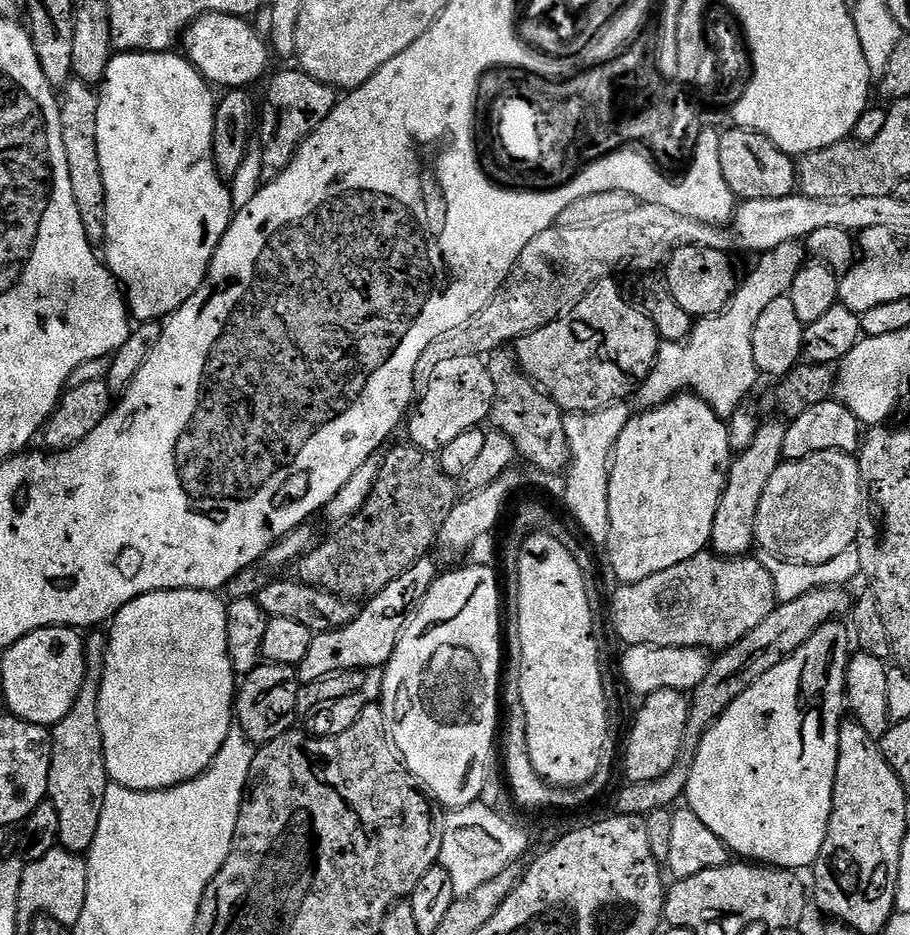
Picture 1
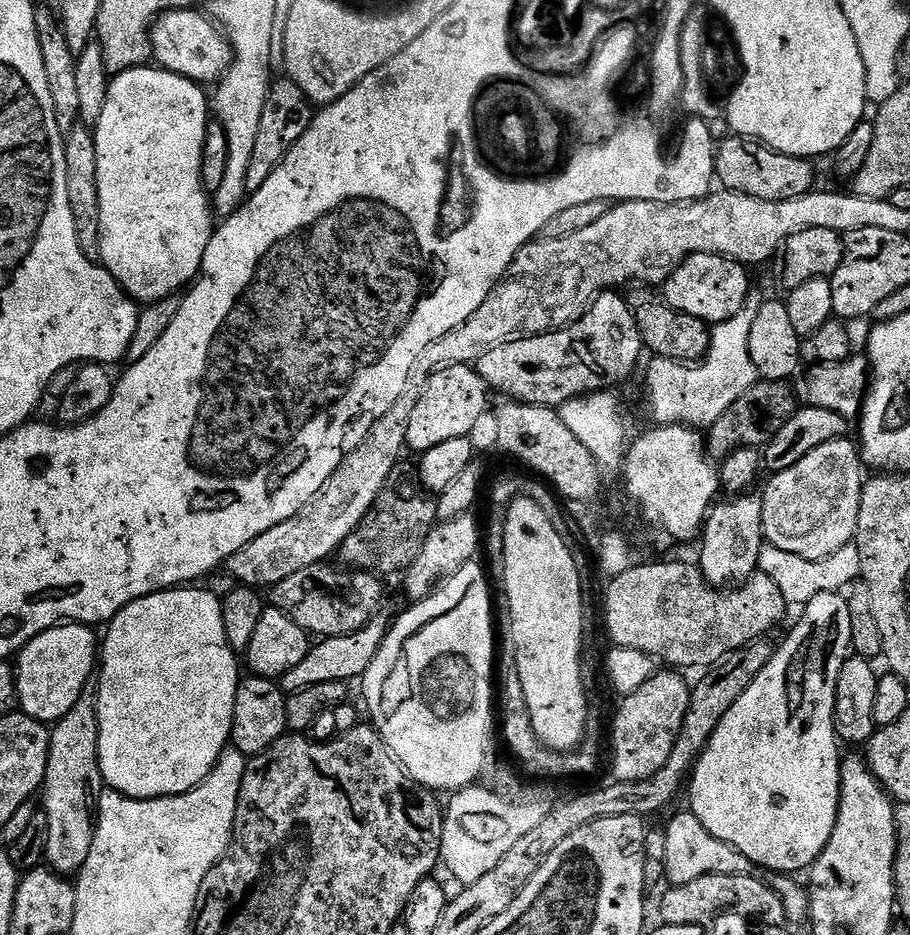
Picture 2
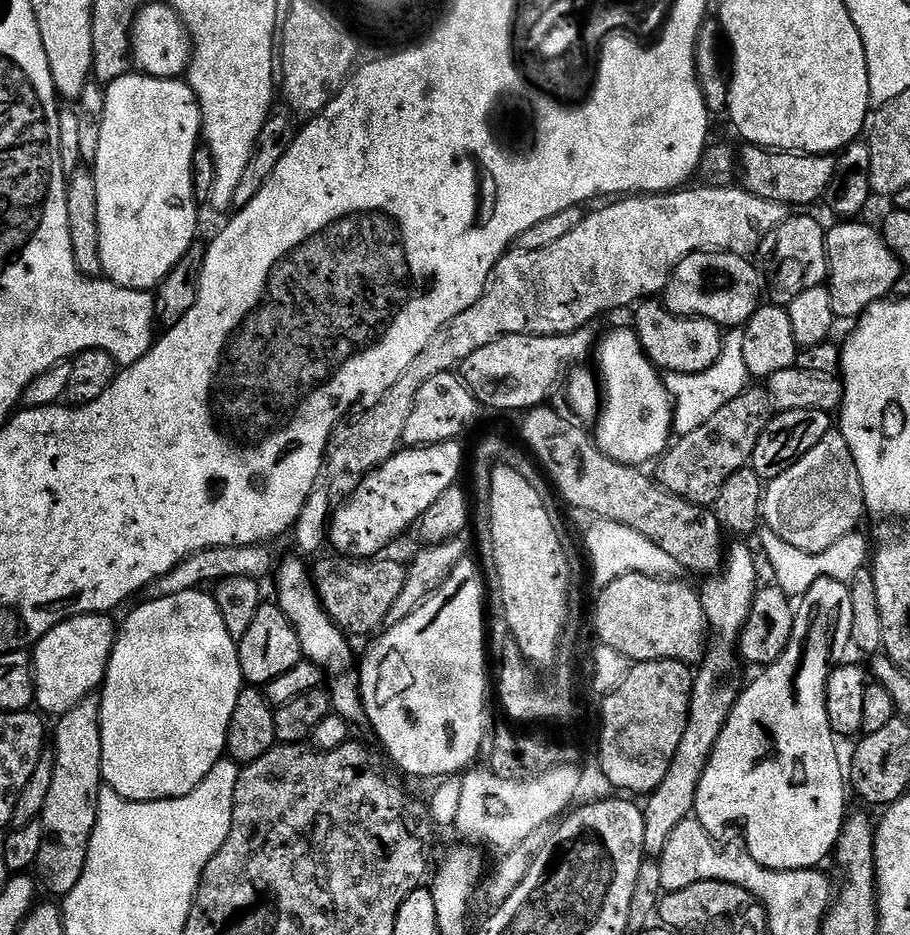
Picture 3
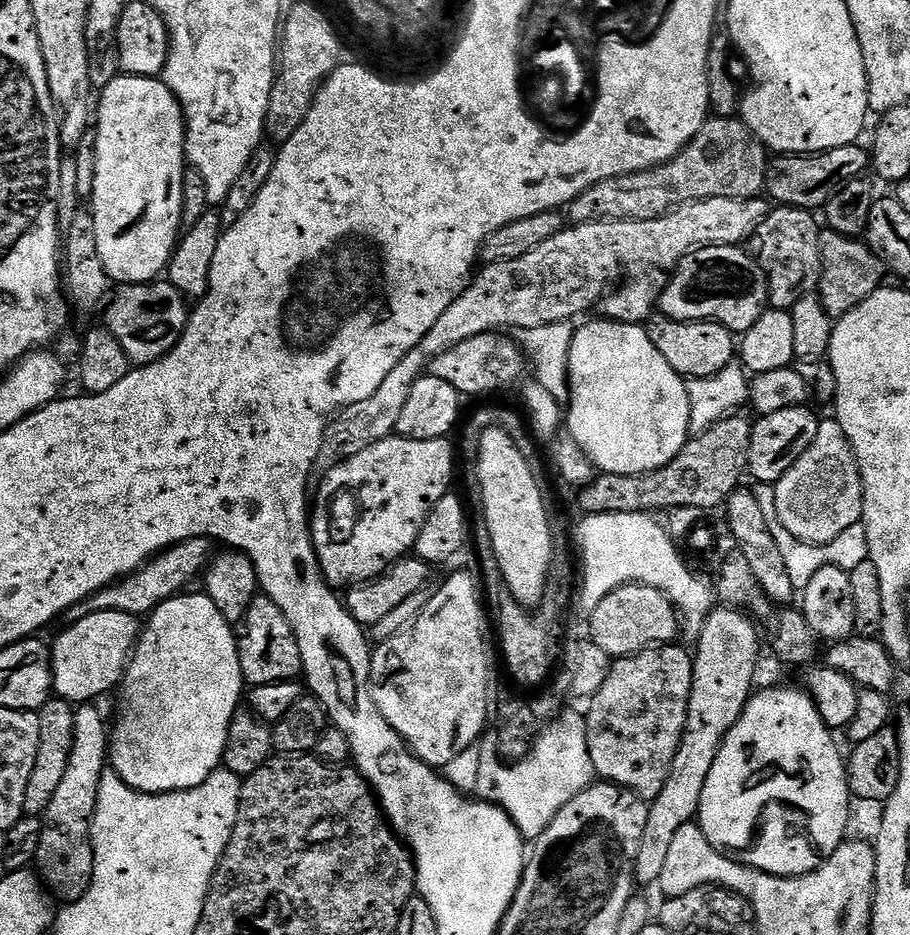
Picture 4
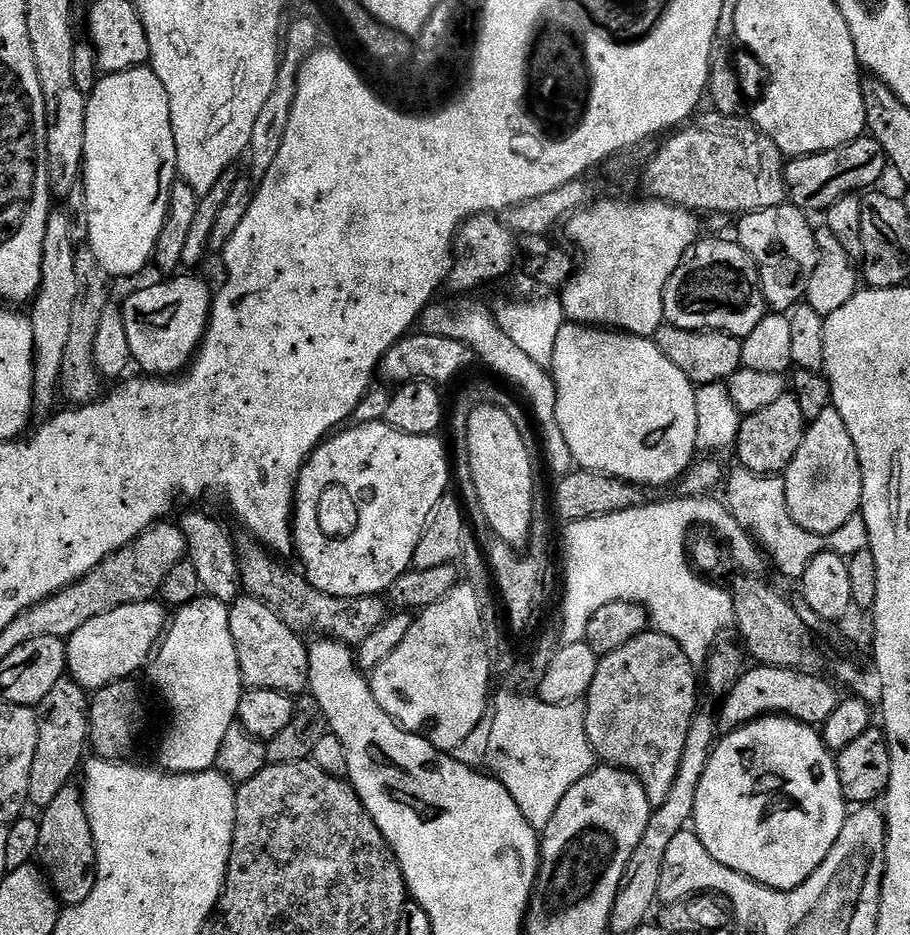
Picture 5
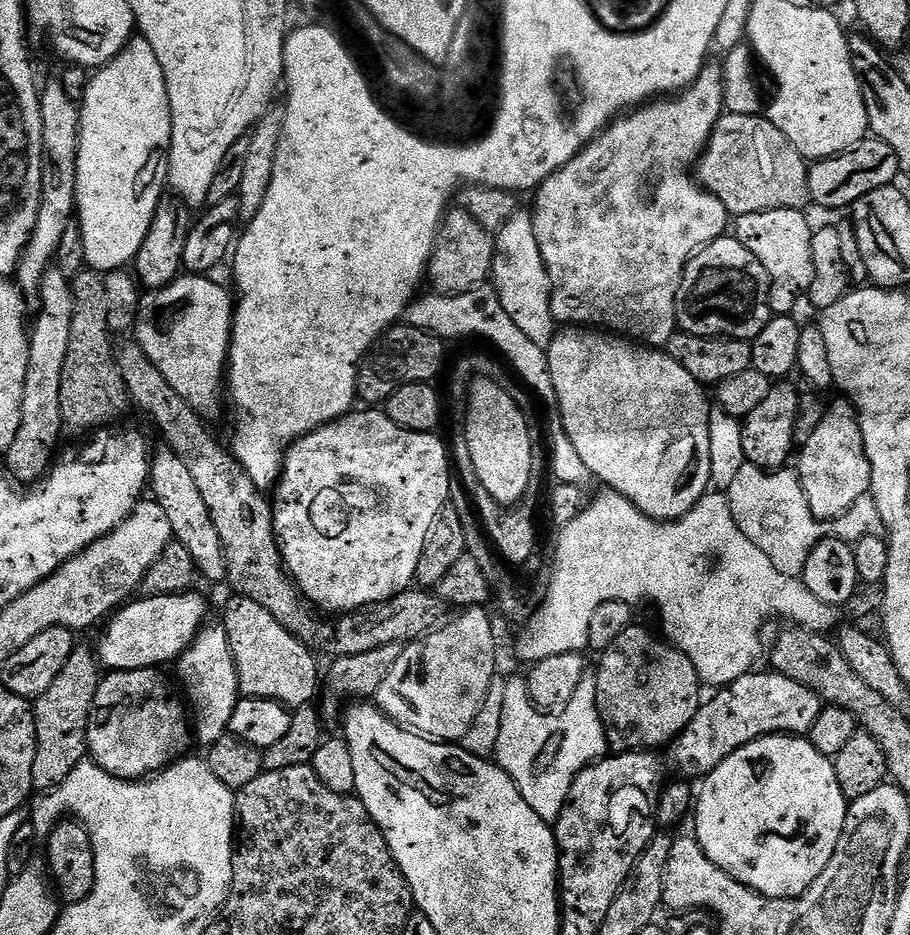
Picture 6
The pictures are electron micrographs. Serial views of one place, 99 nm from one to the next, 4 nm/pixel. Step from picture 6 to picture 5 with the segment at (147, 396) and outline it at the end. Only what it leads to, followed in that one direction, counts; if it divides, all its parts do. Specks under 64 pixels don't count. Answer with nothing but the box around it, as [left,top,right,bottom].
[236,538,390,646]

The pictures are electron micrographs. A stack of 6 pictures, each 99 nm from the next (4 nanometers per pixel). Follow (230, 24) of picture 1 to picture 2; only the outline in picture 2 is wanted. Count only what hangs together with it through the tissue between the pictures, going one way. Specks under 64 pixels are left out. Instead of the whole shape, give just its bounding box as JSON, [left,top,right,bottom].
[152,7,232,86]

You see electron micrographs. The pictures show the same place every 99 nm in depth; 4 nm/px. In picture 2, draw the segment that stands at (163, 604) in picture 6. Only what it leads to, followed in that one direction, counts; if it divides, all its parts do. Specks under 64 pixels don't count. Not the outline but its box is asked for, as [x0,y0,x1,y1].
[14,622,98,726]

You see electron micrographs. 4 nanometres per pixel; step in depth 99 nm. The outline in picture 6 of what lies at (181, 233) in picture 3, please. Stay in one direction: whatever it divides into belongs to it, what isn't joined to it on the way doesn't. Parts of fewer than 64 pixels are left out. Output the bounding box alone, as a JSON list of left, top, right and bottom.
[76,38,172,274]

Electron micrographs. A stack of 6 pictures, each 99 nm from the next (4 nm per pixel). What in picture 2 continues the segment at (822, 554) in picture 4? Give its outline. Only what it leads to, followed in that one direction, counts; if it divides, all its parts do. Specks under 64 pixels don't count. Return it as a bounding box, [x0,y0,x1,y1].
[759,542,861,606]

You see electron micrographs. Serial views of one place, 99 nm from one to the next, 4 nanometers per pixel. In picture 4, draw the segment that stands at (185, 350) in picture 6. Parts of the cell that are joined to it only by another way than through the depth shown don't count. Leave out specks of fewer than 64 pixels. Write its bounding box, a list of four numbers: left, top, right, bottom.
[108,278,190,366]

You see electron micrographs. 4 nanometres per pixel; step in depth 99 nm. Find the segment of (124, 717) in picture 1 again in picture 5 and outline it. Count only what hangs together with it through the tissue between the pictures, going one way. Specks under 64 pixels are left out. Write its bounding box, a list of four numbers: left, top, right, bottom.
[150,598,246,772]

